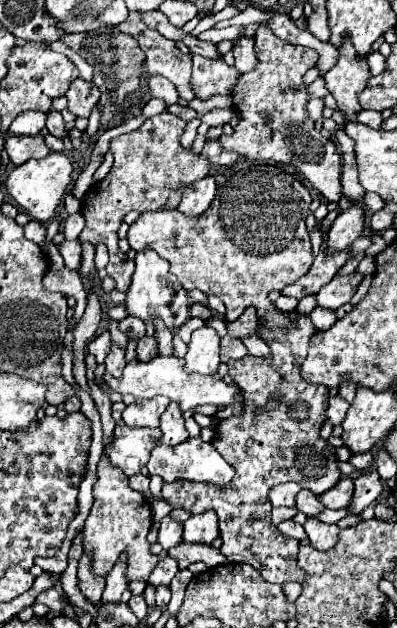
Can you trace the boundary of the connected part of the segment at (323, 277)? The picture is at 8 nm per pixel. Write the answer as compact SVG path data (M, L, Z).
M324 235L322 251L320 251L320 255L314 259L312 269L310 269L304 277L300 277L300 281L284 287L284 289L282 289L284 295L302 299L302 297L308 295L308 293L316 293L322 285L326 285L326 283L336 275L336 271L346 263L348 251L340 251L340 253L334 253L332 257L326 257L326 255L324 255L324 249L326 249L326 235Z

